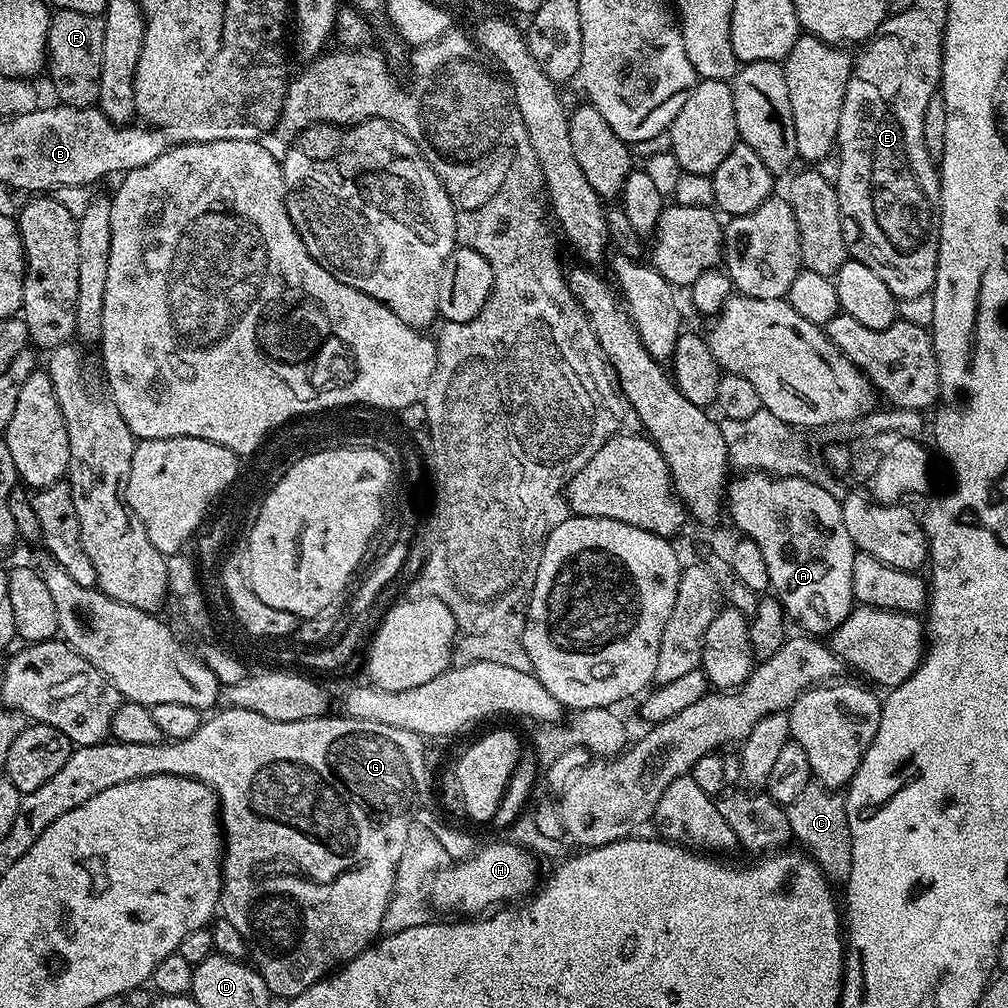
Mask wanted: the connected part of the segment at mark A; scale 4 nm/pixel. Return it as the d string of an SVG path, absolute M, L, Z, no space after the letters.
M745 472L737 475L737 477L737 480L735 477L726 488L726 512L729 517L732 515L733 526L740 531L739 535L741 537L753 540L758 546L758 550L762 550L762 554L766 558L766 570L770 570L771 591L774 593L775 599L779 600L783 606L787 619L791 623L793 620L800 627L797 629L803 630L813 637L827 637L835 628L842 626L842 622L846 622L846 618L851 614L854 607L852 579L854 578L854 558L858 549L850 538L850 534L846 531L846 522L842 522L841 501L822 486L818 486L806 478L798 478L797 476L767 476L765 472Z

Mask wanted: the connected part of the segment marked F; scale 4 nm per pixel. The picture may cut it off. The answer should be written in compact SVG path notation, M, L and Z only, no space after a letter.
M55 9L48 17L48 50L46 53L46 73L52 79L55 99L66 106L91 108L98 98L98 82L102 74L102 38L104 21L100 16L77 14L75 10Z

